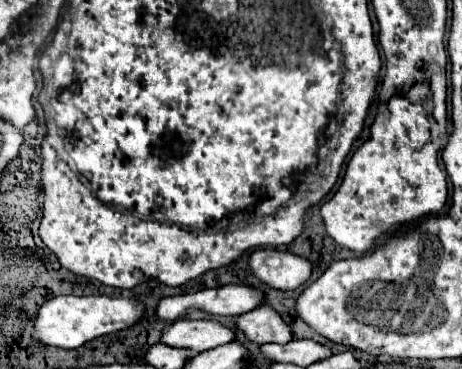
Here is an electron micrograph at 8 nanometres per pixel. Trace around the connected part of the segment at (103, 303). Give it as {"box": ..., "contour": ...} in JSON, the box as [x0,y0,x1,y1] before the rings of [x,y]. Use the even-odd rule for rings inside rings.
{"box":[33,296,145,348],"contour":[[[55,296],[39,306],[33,334],[37,340],[57,348],[79,348],[89,340],[131,328],[145,316],[145,304],[117,296]]]}

